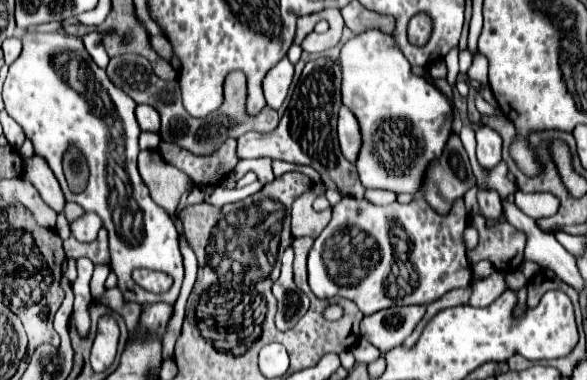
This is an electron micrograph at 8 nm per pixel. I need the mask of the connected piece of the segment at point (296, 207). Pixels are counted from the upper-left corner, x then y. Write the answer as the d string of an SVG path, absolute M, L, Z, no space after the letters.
M312 187L308 193L298 197L291 208L291 231L294 237L316 237L330 221L330 209L314 211L312 199L316 197L316 189Z

